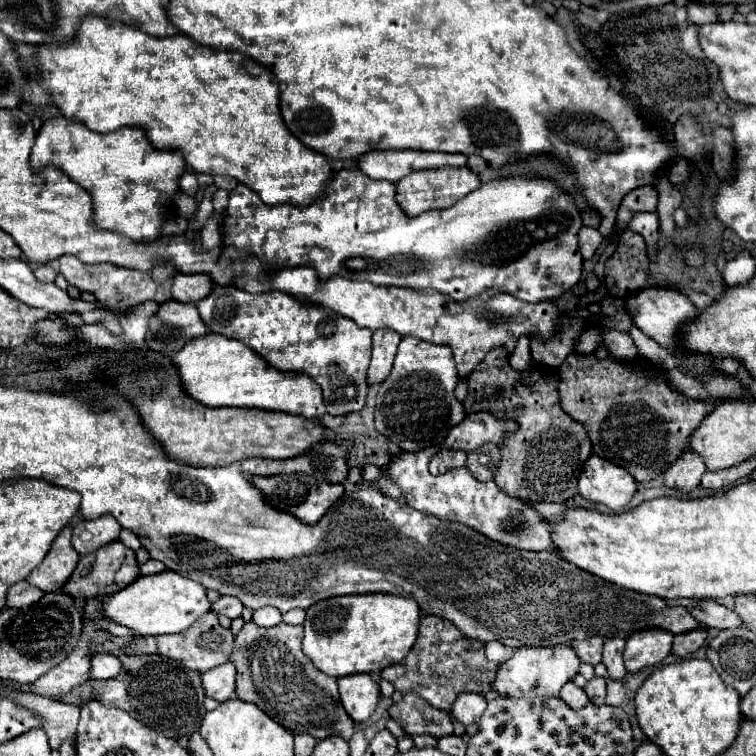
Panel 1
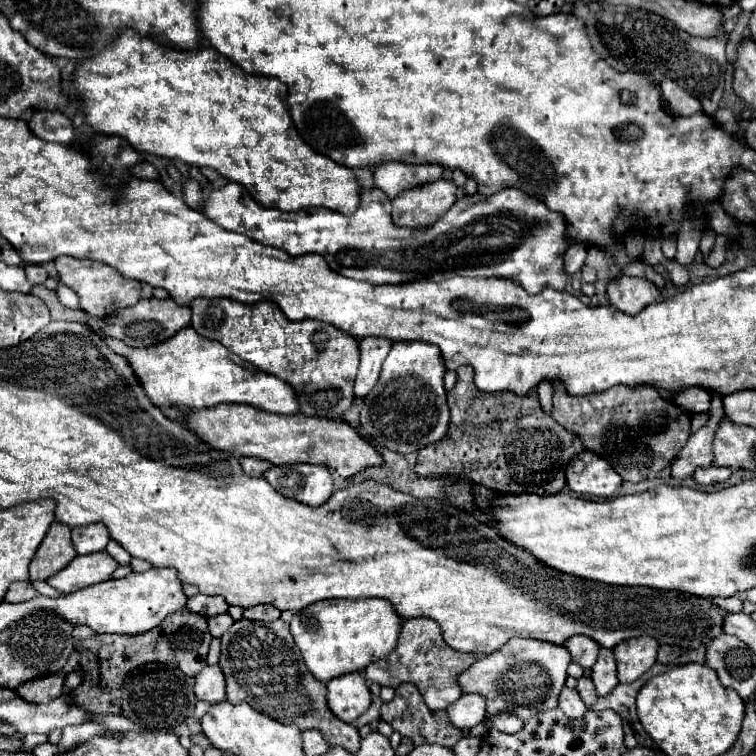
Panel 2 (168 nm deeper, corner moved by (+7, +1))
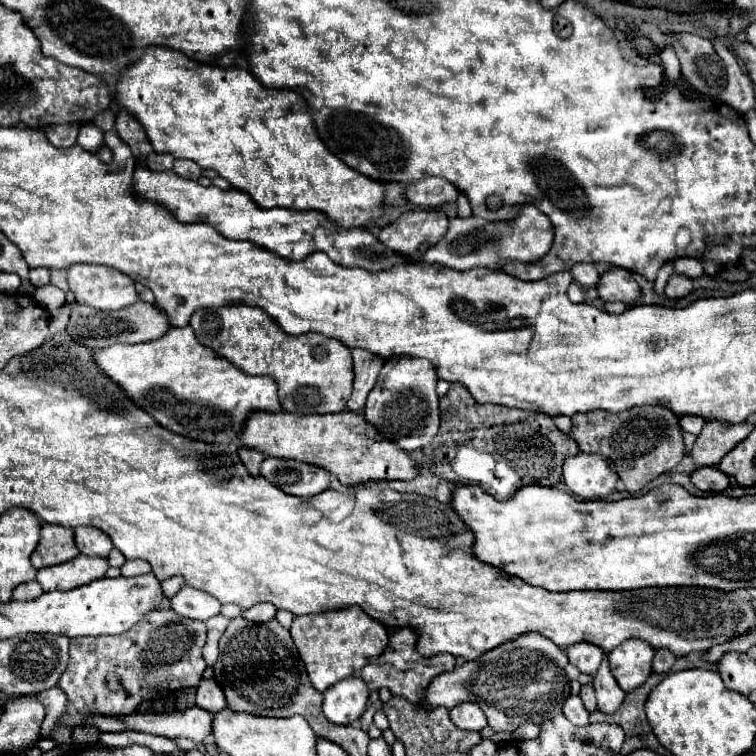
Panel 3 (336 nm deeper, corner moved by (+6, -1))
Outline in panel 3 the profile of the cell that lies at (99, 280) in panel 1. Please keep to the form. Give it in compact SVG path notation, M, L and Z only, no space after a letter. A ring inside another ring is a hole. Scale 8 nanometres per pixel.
M76 263L70 265L66 273L78 305L88 305L100 311L118 311L138 301L134 281L116 269Z

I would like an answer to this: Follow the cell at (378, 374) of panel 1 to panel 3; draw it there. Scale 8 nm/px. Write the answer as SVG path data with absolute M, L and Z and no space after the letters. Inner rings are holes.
M354 349L354 391L348 399L348 411L362 411L366 403L366 395L374 389L378 375L384 367L384 359L366 351L366 349Z

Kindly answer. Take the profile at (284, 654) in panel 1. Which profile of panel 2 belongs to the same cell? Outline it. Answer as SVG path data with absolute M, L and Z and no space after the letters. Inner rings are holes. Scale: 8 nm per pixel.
M239 619L235 621L221 637L221 659L219 659L219 667L225 675L225 683L227 683L227 701L229 703L249 703L255 711L269 715L271 719L277 719L285 725L297 725L299 729L317 729L321 731L321 735L325 737L325 741L333 747L343 747L351 753L359 751L359 731L355 725L345 723L341 719L337 719L327 703L325 703L325 695L327 695L327 687L325 683L317 681L305 667L303 657L289 633L289 625L281 619L273 621L273 623L257 623L257 621L249 621L249 619Z

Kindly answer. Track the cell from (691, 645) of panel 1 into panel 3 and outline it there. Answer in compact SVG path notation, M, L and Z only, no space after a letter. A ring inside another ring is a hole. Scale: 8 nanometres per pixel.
M658 649L658 651L654 653L652 671L654 671L654 673L668 673L674 663L676 663L676 655L674 655L674 653L670 653L668 649Z

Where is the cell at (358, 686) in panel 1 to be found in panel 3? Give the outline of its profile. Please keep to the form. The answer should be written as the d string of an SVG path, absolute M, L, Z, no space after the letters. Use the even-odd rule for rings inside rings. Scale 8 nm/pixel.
M346 677L324 693L324 715L338 725L350 725L364 713L368 703L368 687L358 677Z

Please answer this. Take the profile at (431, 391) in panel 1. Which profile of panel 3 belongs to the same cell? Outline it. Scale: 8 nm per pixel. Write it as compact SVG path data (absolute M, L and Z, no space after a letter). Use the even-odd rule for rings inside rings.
M392 357L384 363L376 387L370 391L364 417L366 423L376 427L376 431L398 445L404 451L416 451L424 441L430 441L438 433L440 409L436 393L438 375L430 361L418 357Z

